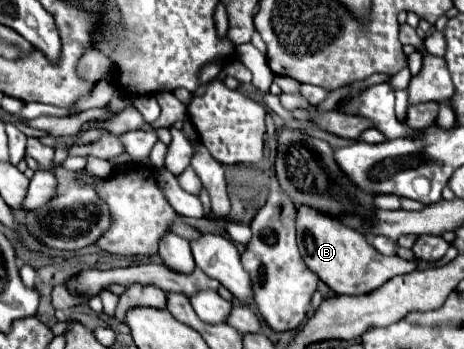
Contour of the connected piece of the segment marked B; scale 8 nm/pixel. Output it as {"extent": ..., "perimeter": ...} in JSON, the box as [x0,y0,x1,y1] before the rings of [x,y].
{"extent":[298,207,416,295],"perimeter":[[[298,207],[298,249],[310,271],[318,275],[336,295],[366,295],[382,287],[396,275],[412,273],[416,261],[406,261],[400,257],[388,257],[378,253],[372,245],[366,243],[364,235],[340,225],[338,221],[322,215],[310,207]]]}

